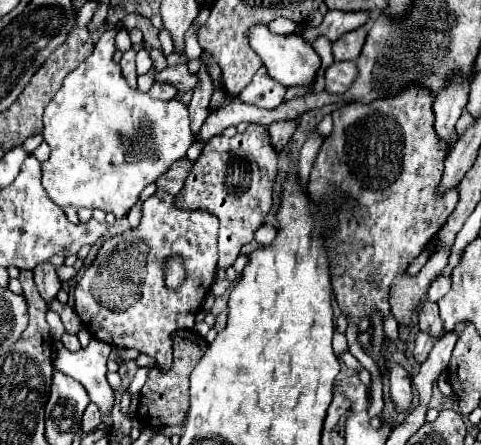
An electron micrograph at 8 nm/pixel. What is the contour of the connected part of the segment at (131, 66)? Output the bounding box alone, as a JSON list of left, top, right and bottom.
[120,49,138,89]

